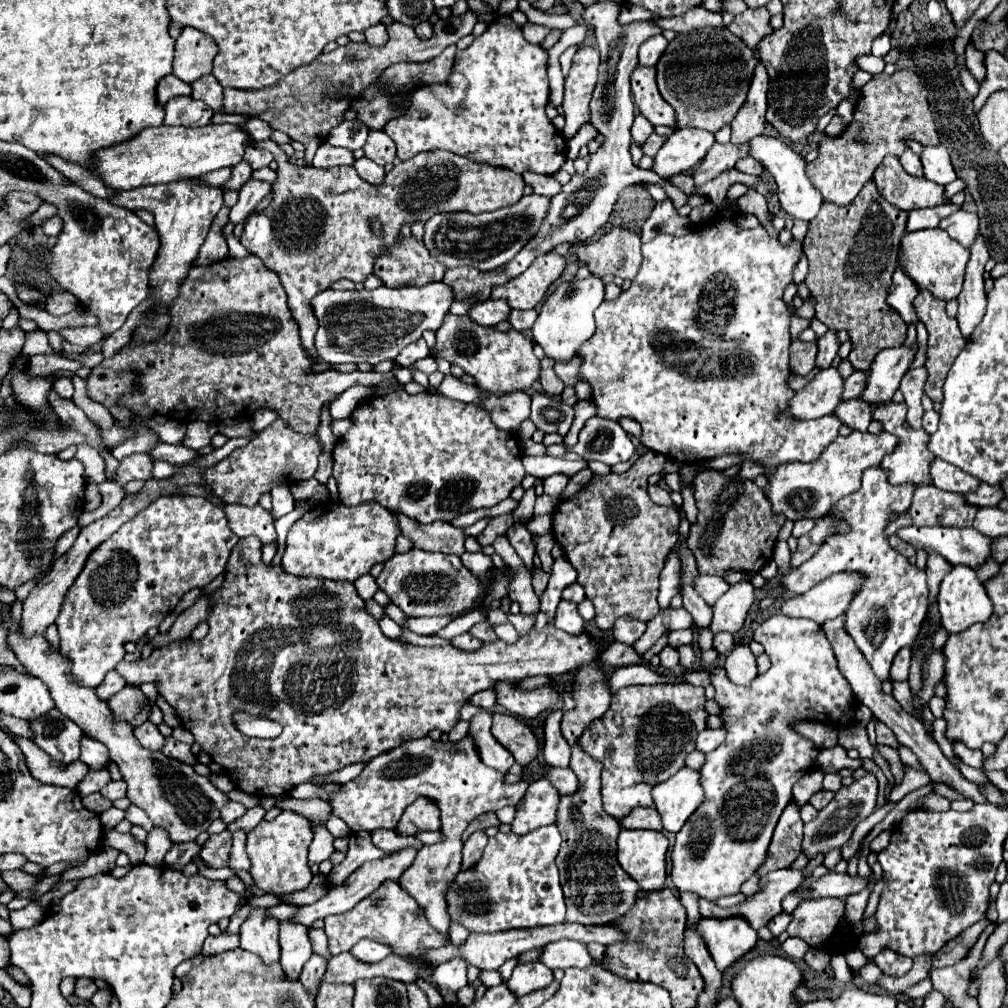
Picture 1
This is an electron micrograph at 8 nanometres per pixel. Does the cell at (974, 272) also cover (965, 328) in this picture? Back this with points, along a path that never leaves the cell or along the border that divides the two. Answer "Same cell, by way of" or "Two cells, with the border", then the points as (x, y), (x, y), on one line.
Same cell, by way of (973, 305)

